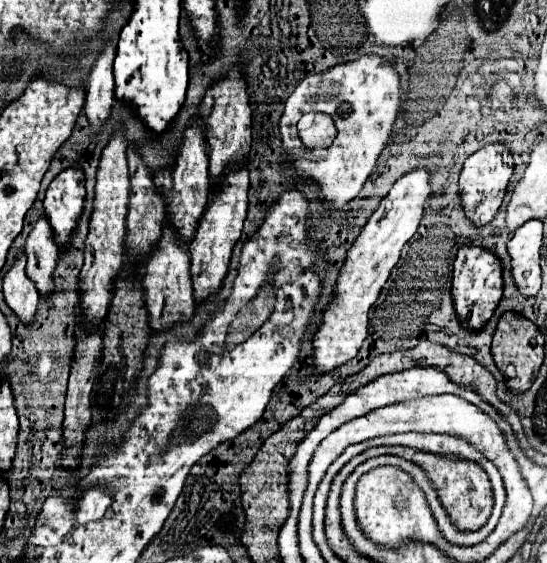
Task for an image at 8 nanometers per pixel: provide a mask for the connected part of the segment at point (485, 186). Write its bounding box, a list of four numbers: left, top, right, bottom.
[459,141,515,227]

